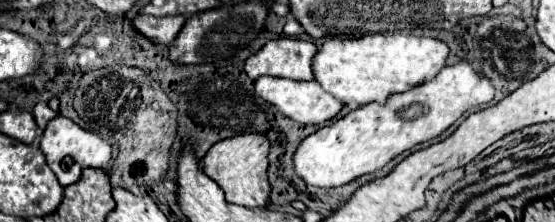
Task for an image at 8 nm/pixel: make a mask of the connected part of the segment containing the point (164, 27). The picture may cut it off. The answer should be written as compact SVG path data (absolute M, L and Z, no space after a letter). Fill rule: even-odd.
M135 16L133 18L133 28L147 40L159 46L169 46L175 36L179 34L185 18L183 16L165 16L165 18L155 18L155 16Z

